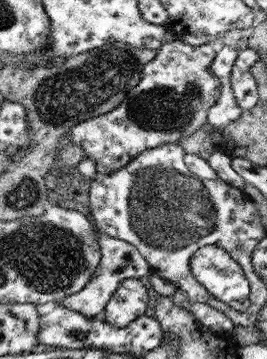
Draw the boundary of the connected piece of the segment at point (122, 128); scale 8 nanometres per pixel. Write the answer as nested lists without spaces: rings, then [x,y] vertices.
[[[182,38],[162,44],[162,49],[155,53],[154,59],[142,67],[141,80],[127,93],[124,101],[108,113],[71,127],[64,143],[72,143],[82,148],[86,158],[90,157],[96,161],[97,173],[108,175],[131,162],[144,150],[165,143],[178,143],[181,139],[190,137],[207,123],[208,109],[216,103],[221,94],[221,81],[209,67],[216,55],[210,44],[190,45]]]

